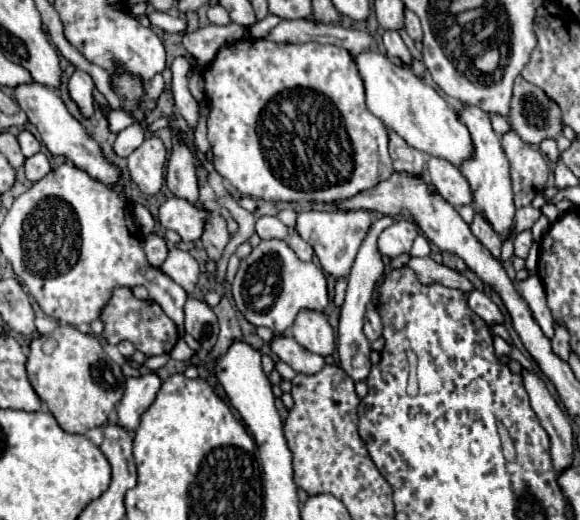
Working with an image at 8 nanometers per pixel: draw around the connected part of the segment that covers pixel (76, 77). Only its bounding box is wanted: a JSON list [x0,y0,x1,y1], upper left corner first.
[68,71,94,119]

